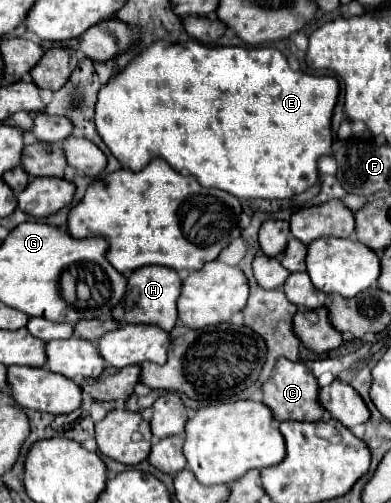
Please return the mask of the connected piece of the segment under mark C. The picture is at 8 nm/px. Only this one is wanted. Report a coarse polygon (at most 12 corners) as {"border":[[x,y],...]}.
{"border":[[279,359],[263,383],[277,421],[319,421],[319,385],[301,361]]}

